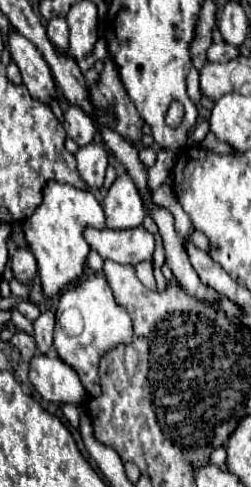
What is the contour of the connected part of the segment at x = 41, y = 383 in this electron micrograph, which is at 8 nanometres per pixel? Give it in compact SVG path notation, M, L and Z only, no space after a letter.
M35 354L29 362L29 380L47 402L79 404L85 388L77 372L55 354Z

